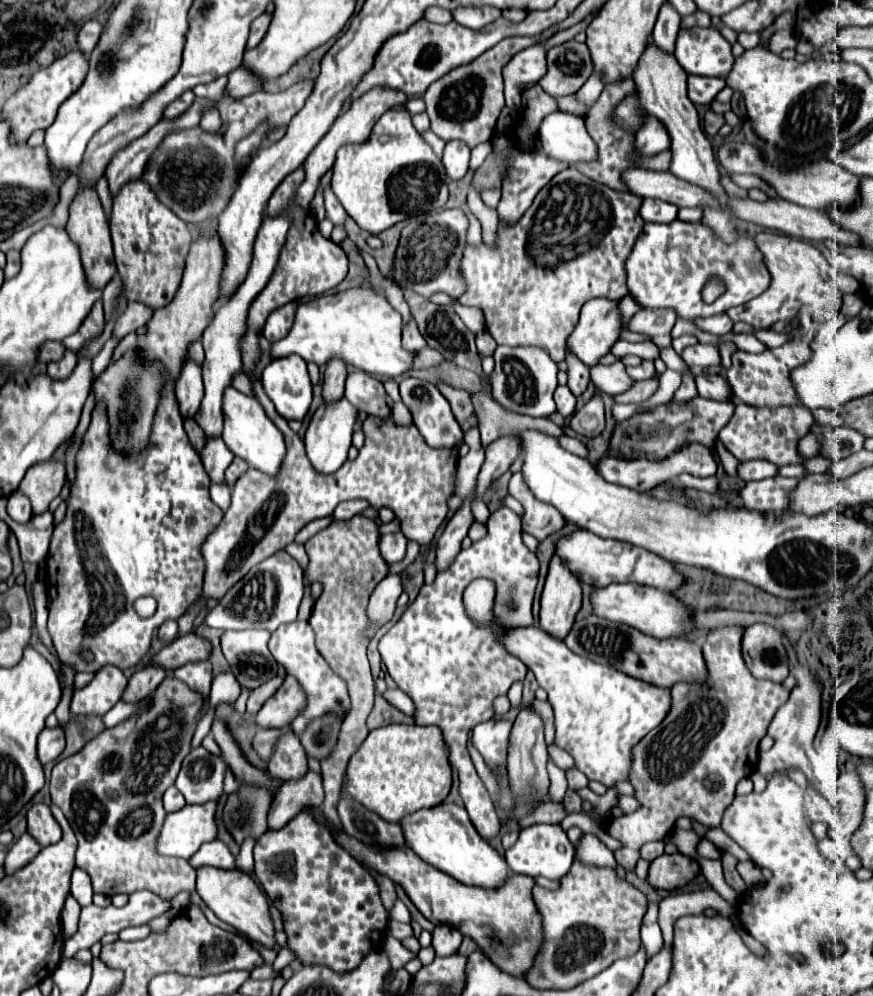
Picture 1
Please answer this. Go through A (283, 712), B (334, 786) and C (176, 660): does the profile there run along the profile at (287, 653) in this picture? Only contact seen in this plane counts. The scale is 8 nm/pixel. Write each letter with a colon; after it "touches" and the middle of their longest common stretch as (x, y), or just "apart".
A: touches (305, 694)
B: touches (330, 667)
C: apart

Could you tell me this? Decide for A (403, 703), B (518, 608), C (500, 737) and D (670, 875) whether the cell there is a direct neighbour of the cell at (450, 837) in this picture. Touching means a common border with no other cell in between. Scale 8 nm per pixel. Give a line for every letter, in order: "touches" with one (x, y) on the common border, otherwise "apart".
A: apart
B: touches (473, 824)
C: apart
D: apart

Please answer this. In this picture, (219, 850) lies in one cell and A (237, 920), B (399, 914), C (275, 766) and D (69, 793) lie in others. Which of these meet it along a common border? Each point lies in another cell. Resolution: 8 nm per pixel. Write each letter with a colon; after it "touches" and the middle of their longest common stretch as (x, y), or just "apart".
A: touches (216, 867)
B: apart
C: apart
D: touches (191, 865)

